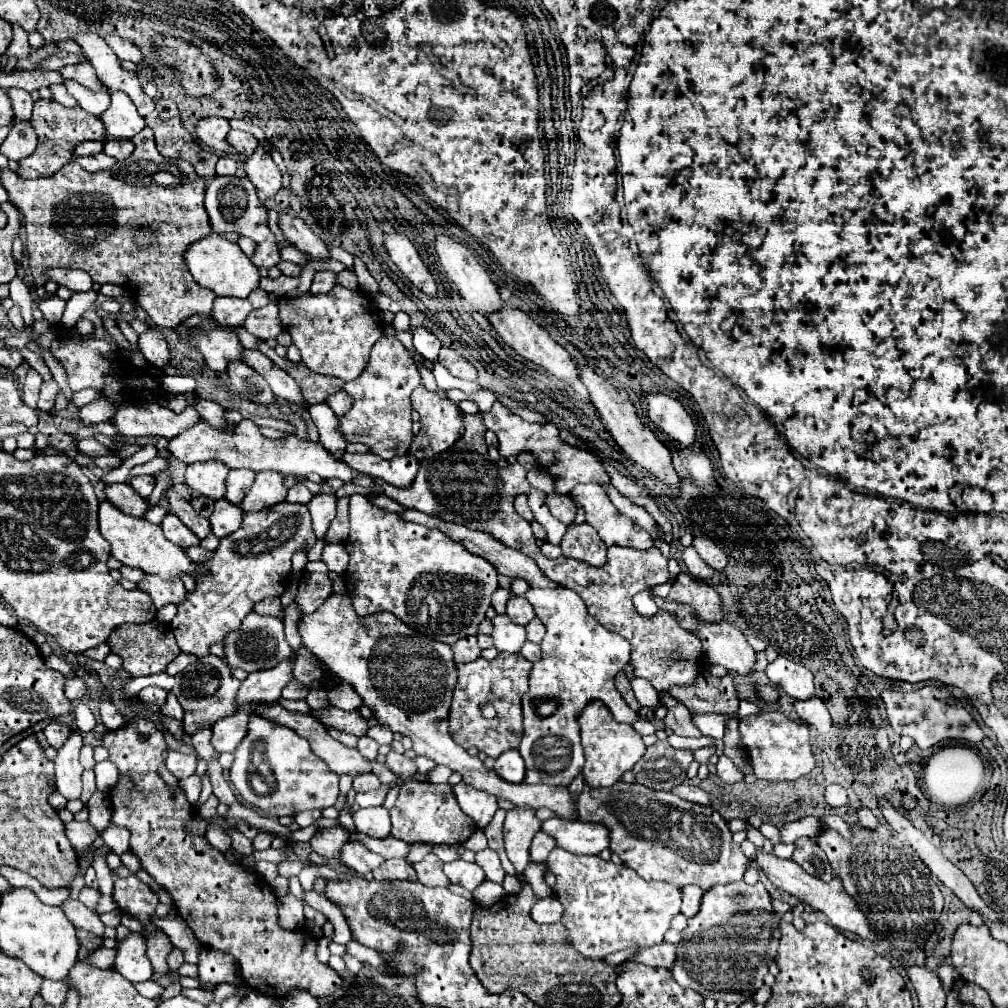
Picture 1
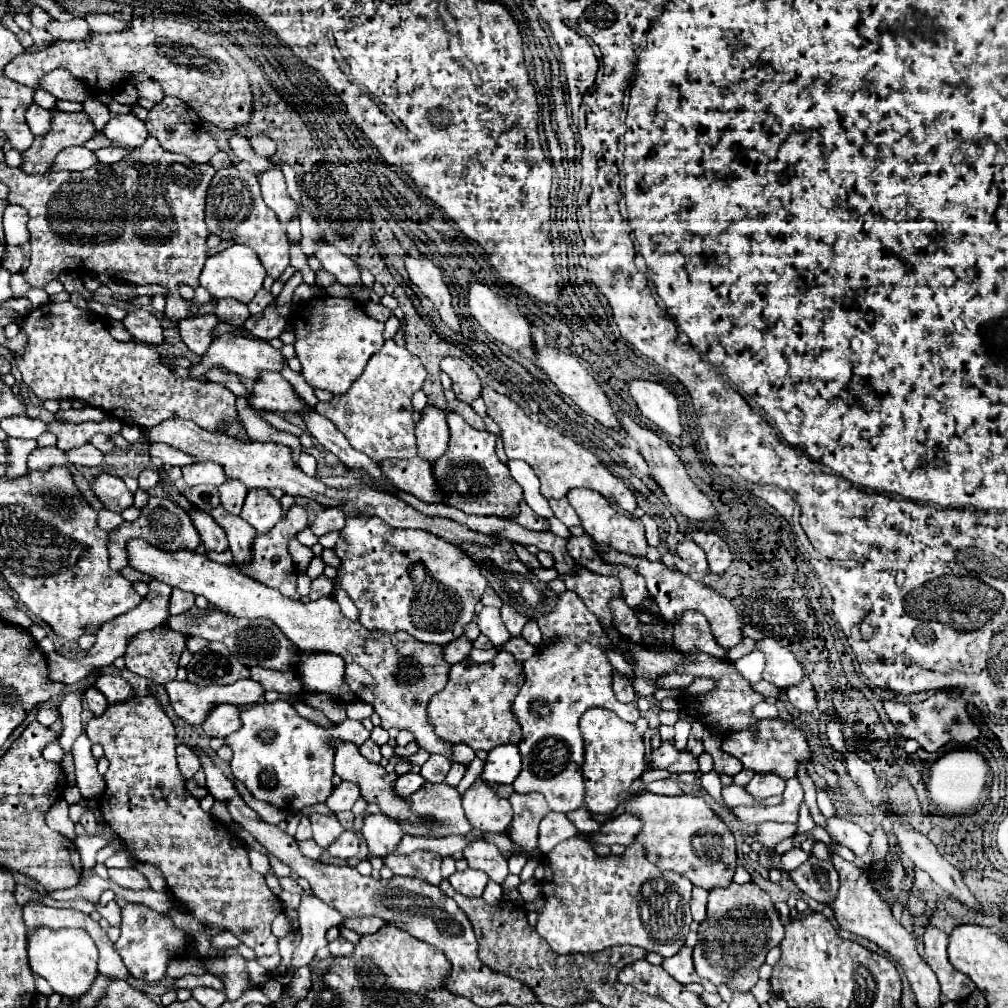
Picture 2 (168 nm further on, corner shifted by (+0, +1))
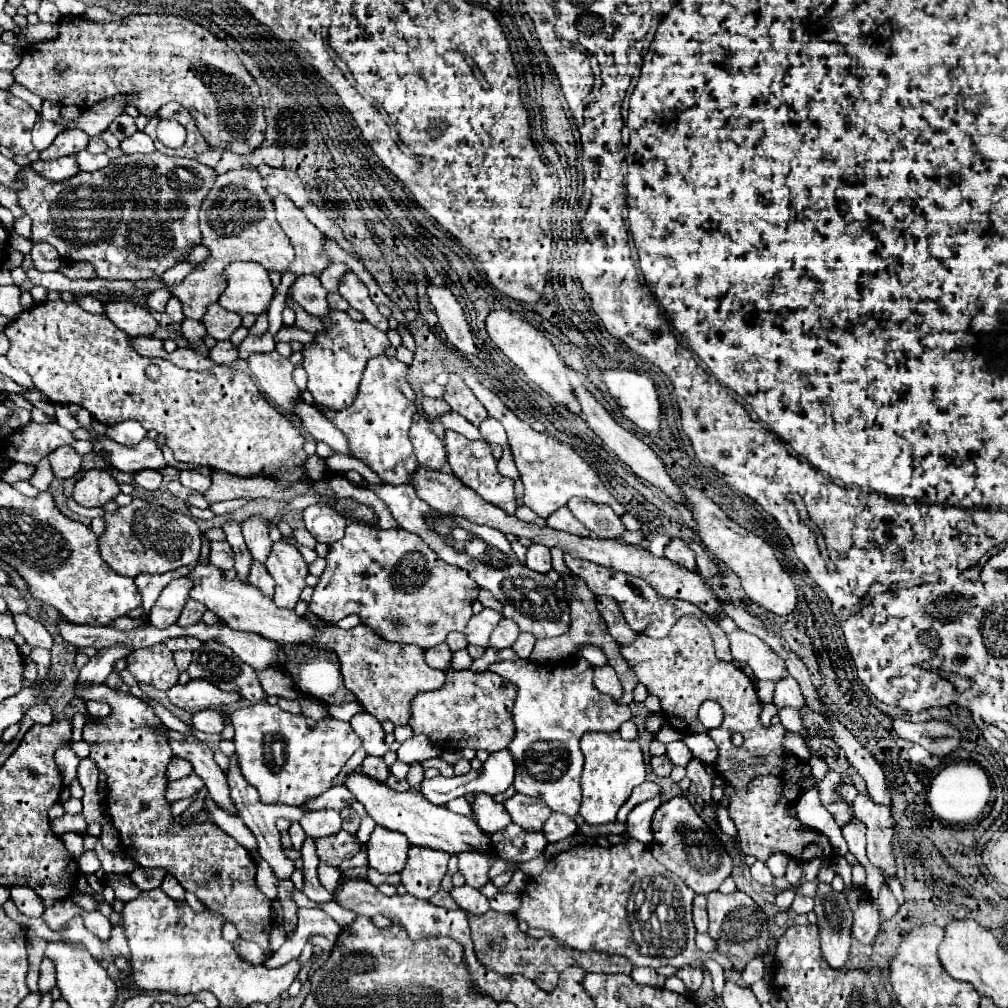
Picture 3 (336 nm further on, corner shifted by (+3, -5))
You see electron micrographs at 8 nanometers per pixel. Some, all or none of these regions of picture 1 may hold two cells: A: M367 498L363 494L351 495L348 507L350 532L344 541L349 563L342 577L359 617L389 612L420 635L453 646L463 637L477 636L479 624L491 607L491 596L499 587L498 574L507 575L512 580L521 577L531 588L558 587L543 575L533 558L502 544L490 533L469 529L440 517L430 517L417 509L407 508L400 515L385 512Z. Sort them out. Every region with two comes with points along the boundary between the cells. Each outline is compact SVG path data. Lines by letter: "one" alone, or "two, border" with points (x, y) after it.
A: two, border (400, 515), (404, 520), (419, 522), (441, 530), (467, 550), (482, 556), (497, 574)

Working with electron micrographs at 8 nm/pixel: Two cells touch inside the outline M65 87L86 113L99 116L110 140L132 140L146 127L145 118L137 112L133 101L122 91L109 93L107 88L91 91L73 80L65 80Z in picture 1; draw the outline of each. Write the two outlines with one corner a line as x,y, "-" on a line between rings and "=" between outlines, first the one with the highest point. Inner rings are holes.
65,80
64,85
70,95
77,99
78,106
81,106
86,113
101,116
111,106
110,93
105,87
99,91
91,91
73,80
=
122,91
110,93
111,106
99,116
110,140
132,140
146,127
145,118
137,112
133,101

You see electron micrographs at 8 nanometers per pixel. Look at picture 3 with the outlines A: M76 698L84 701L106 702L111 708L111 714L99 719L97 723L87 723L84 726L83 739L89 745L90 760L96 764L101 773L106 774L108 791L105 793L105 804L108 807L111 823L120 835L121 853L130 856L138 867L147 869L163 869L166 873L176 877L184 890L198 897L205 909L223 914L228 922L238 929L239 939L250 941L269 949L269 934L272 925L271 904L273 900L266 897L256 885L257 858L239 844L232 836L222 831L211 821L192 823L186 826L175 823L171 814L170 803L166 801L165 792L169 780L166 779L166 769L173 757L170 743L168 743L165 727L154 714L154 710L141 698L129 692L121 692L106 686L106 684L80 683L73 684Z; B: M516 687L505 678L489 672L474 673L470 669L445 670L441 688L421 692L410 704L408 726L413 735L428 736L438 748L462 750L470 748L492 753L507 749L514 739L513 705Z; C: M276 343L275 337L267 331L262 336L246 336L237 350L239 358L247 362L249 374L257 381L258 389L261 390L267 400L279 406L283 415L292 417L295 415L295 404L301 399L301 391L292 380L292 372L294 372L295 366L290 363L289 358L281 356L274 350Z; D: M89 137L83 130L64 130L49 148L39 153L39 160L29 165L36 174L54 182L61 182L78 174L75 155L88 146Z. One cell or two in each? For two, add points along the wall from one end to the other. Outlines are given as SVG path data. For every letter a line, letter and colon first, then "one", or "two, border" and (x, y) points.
A: one
B: one
C: two, border (274, 350), (265, 353), (252, 353), (245, 360)
D: two, border (74, 155), (65, 155), (49, 160), (40, 159)

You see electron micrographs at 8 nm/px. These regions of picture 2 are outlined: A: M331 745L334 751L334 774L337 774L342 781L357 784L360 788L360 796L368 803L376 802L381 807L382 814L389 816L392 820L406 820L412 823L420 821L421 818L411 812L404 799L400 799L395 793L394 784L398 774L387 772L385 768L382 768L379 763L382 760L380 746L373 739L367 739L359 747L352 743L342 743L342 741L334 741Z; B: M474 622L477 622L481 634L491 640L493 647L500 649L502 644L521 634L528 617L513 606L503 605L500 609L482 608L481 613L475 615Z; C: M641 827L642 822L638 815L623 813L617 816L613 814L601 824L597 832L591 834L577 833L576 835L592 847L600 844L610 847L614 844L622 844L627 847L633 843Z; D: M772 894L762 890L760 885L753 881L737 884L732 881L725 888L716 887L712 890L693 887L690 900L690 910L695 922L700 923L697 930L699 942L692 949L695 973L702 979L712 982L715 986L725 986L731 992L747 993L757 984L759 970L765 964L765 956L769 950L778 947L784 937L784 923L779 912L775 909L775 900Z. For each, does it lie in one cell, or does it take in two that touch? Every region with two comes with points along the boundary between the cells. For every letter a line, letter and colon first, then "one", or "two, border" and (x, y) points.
A: two, border (358, 747), (364, 757), (379, 764)
B: two, border (500, 609), (502, 622), (508, 629), (511, 637)
C: one
D: two, border (708, 891), (705, 916), (700, 923)

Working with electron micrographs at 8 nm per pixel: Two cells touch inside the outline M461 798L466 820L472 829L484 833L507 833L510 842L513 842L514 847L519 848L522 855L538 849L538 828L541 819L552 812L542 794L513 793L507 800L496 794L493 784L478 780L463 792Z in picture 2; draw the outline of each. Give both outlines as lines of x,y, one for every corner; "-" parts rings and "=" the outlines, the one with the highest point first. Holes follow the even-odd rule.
476,781
461,795
462,808
472,829
484,833
506,833
513,818
509,800
496,794
493,784
=
513,793
508,800
513,809
513,818
506,830
510,842
519,848
522,855
538,849
541,819
552,812
545,797
539,793

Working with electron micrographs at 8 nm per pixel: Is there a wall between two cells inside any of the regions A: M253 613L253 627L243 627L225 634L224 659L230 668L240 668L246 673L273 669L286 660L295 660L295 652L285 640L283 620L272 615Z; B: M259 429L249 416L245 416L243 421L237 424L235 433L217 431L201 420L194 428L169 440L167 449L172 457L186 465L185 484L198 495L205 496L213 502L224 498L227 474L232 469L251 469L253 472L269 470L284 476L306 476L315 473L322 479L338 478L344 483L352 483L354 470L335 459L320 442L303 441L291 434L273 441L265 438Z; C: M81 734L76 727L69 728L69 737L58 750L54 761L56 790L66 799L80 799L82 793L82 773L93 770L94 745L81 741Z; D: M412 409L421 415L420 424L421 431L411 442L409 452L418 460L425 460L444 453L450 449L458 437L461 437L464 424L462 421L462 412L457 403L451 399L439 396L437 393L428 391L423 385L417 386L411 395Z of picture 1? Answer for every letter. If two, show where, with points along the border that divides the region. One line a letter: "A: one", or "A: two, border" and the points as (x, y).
A: one
B: two, border (186, 465), (216, 459), (223, 462), (230, 469)
C: two, border (85, 742), (79, 752), (79, 764), (83, 770)
D: one

